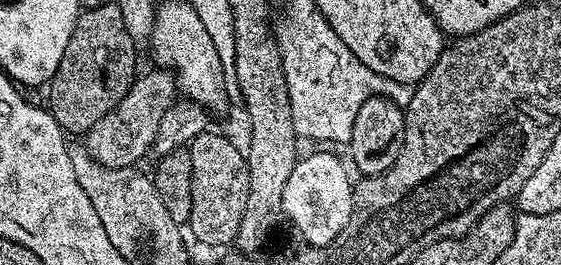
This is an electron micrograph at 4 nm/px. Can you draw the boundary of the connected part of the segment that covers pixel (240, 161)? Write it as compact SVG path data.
M206 132L189 141L191 154L191 214L187 230L194 234L205 246L225 246L232 243L239 232L239 224L243 220L243 208L247 208L247 192L249 191L249 159L246 151L236 147L221 132Z

